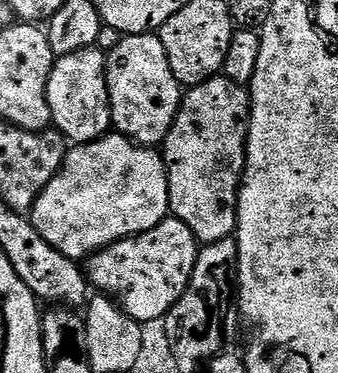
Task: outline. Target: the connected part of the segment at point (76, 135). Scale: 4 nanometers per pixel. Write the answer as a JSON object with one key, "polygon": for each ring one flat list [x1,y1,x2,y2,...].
{"polygon":[[95,46,59,56,52,66,46,86,50,123,71,145,91,144,111,131,106,57,107,53]]}

